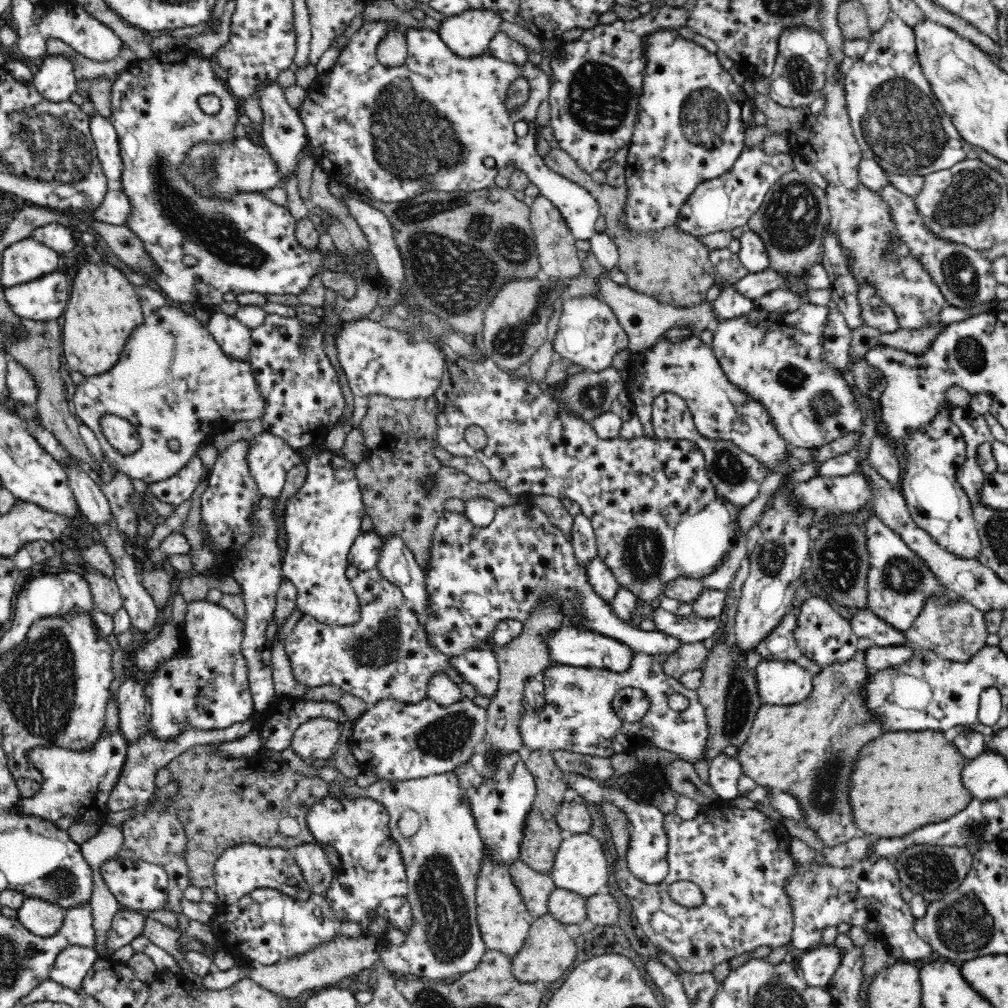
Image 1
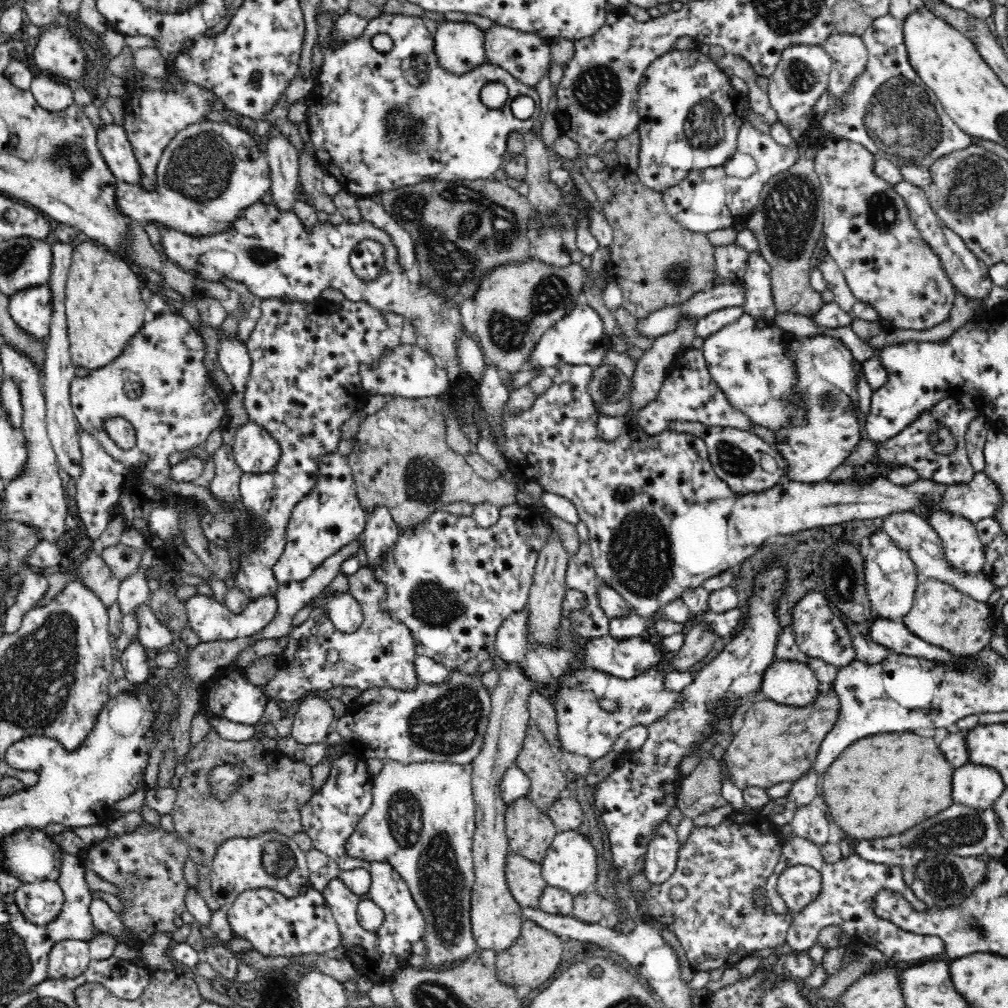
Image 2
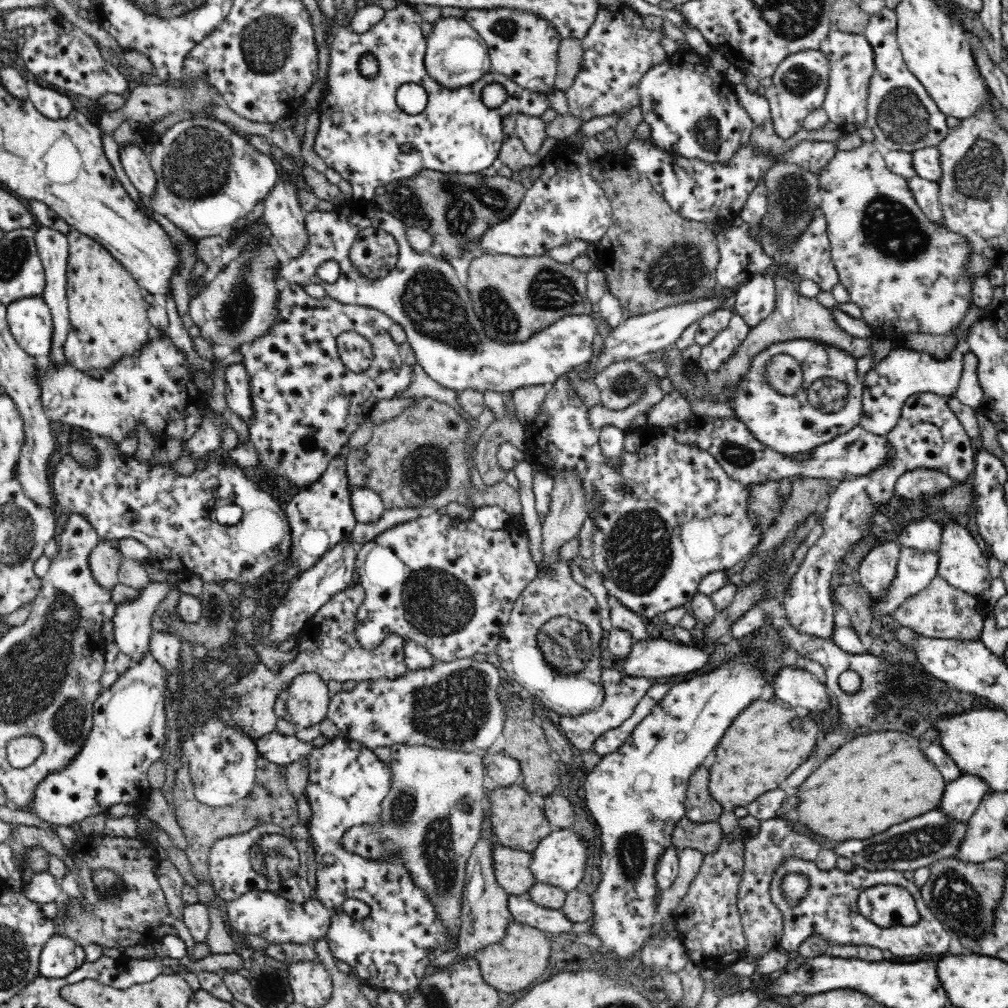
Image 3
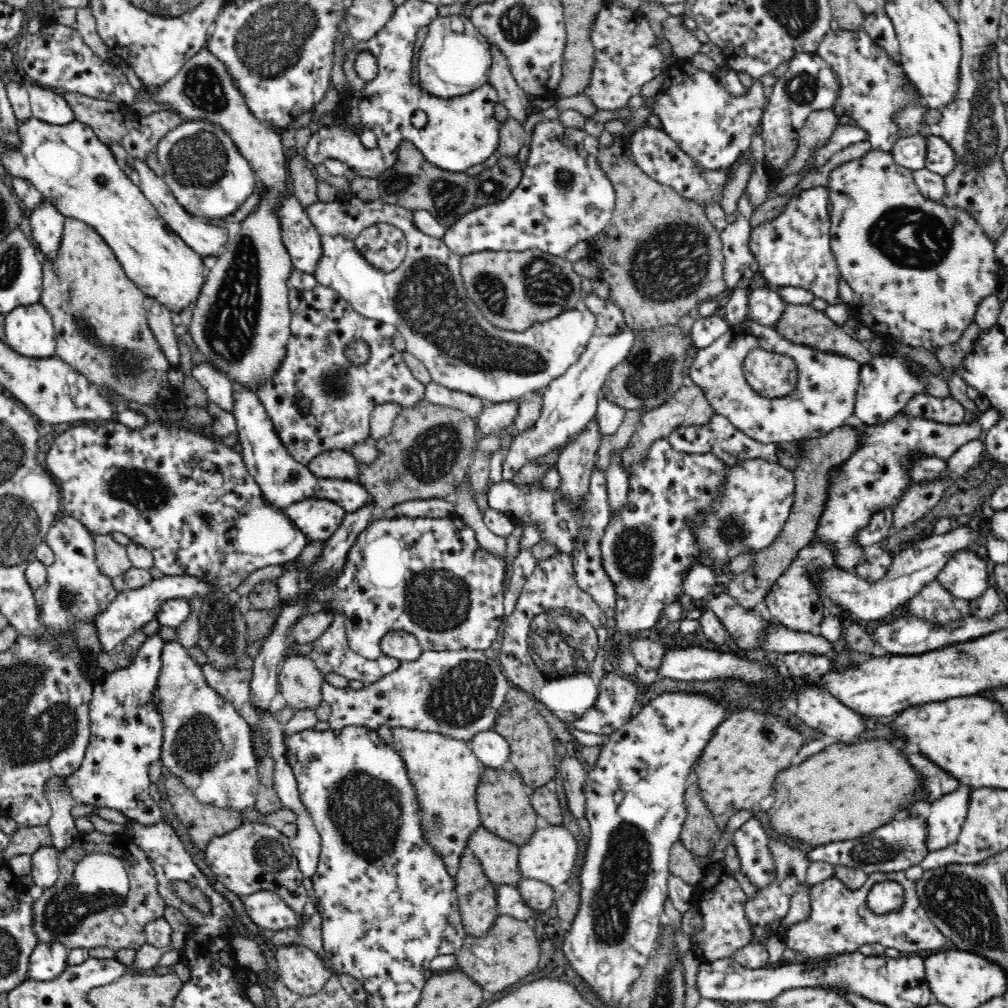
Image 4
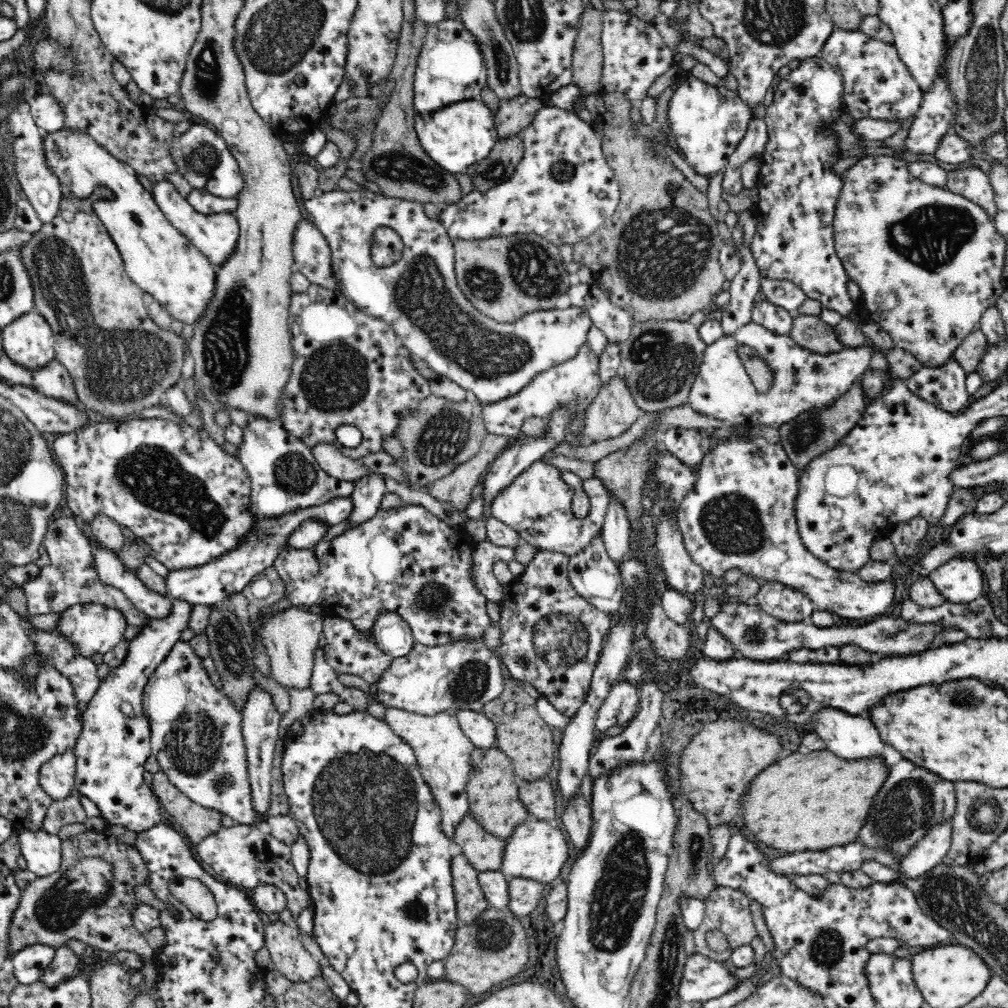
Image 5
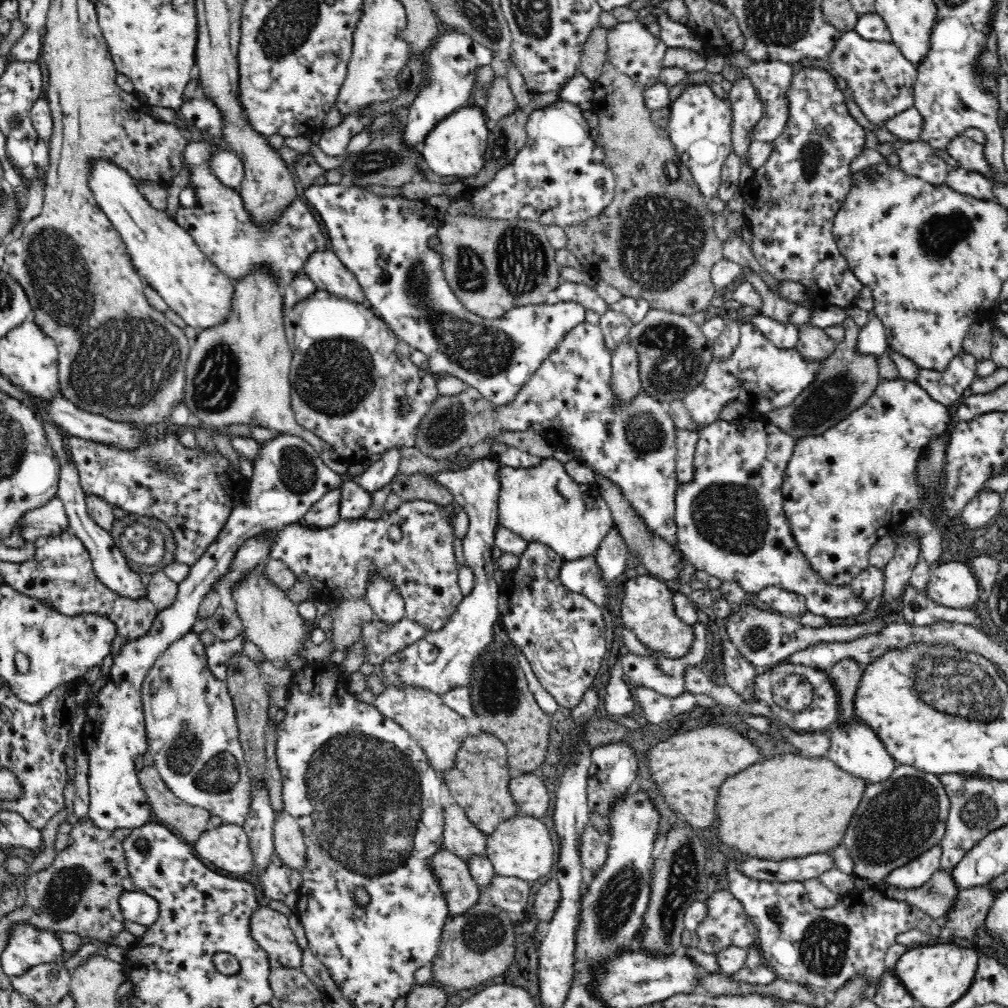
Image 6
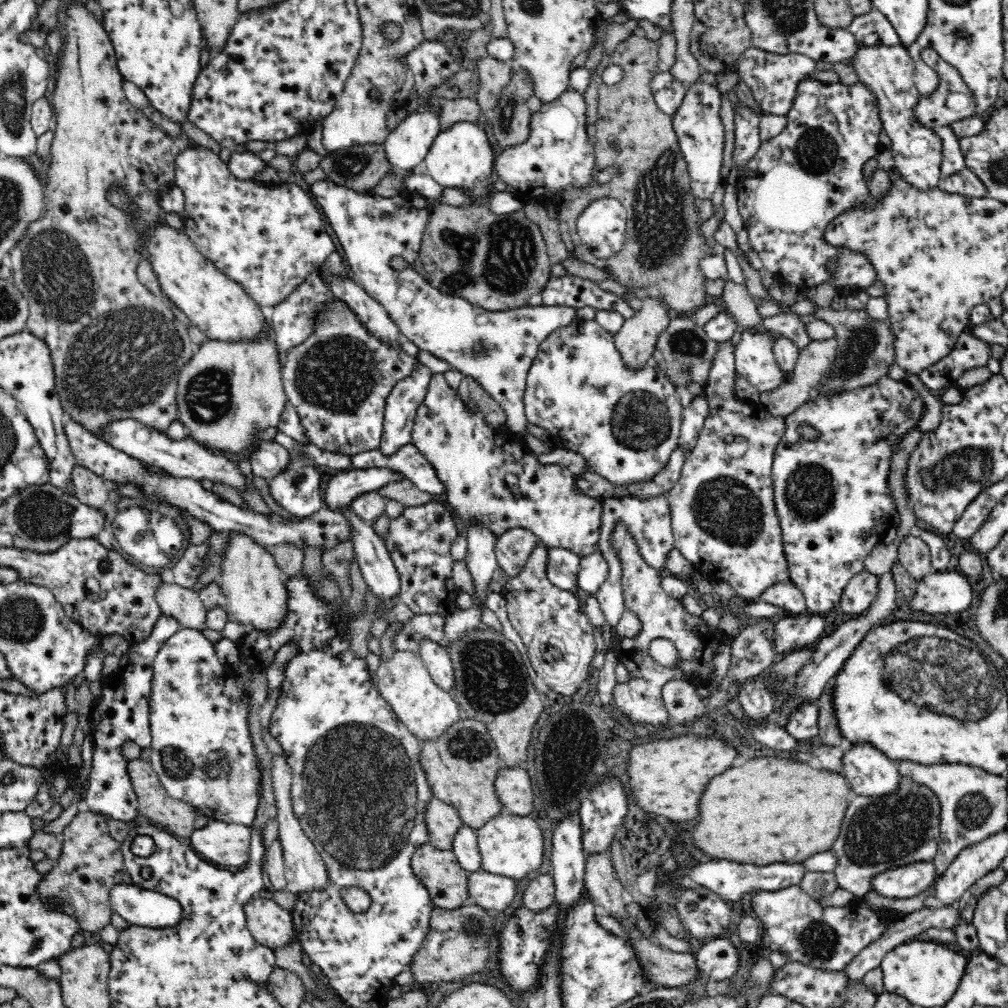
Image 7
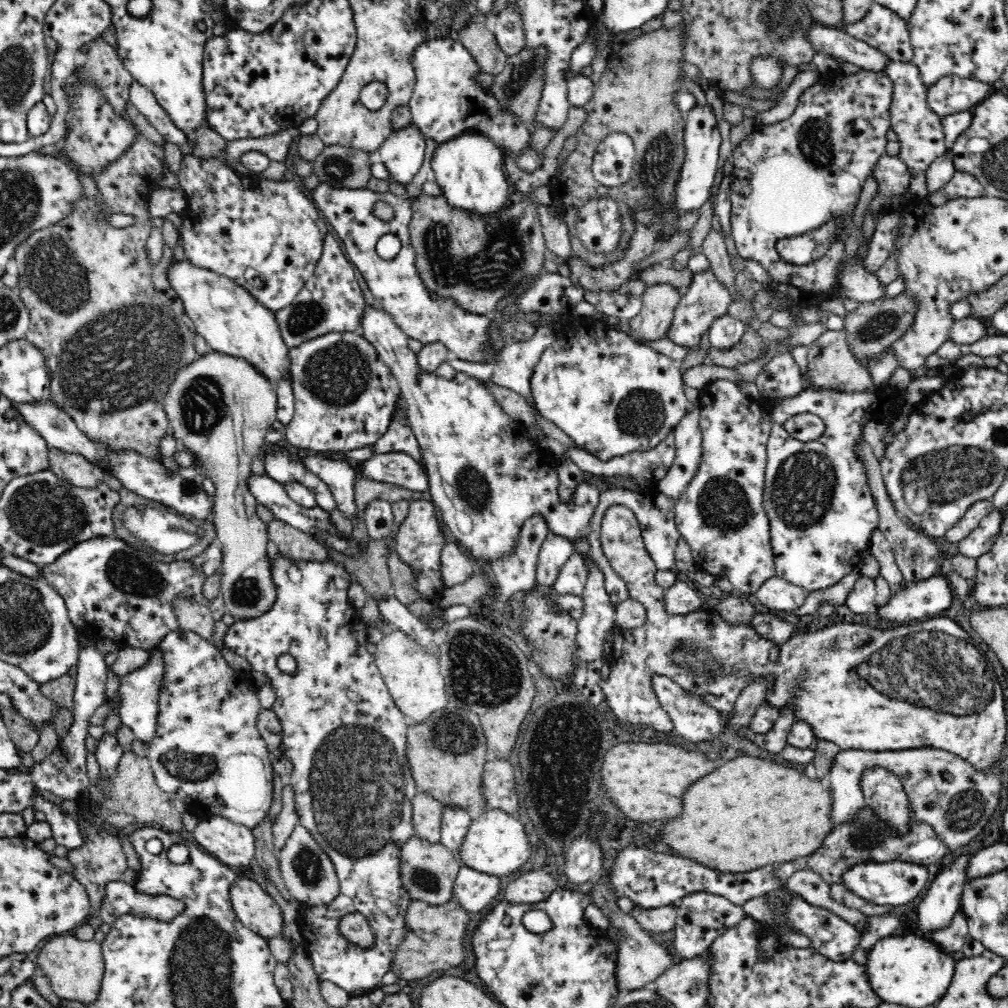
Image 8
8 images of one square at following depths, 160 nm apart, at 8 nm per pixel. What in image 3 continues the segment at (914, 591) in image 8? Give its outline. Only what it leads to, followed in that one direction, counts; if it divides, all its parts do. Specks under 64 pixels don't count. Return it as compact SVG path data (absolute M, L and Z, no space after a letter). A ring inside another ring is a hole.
M956 520L942 524L941 545L939 546L939 568L937 575L946 579L954 588L959 588L974 596L985 593L990 588L992 575L987 566L987 556L974 539L974 536Z

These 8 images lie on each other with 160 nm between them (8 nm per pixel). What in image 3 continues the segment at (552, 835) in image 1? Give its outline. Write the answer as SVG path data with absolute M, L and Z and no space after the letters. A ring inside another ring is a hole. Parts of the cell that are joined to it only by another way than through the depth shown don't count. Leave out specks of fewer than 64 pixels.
M516 785L510 788L493 786L490 805L492 805L491 826L494 828L495 840L501 846L533 854L538 844L554 831L543 810L532 801L531 795L523 786Z

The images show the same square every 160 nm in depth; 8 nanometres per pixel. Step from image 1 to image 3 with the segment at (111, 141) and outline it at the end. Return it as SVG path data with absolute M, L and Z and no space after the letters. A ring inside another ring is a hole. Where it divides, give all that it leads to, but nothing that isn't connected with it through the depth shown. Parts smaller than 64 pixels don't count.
M127 142L119 147L119 160L138 192L152 196L156 190L156 177L150 167L150 156L132 142Z

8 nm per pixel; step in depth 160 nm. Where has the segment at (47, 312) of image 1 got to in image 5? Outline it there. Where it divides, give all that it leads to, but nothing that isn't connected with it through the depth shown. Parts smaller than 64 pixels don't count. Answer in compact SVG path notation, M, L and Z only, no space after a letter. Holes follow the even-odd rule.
M36 310L2 329L2 337L4 351L16 365L35 370L55 360L54 332Z

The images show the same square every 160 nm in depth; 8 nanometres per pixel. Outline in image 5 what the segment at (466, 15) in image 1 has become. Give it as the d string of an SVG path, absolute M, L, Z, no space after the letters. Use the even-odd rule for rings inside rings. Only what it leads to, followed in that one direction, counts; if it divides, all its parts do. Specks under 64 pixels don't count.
M445 18L426 28L426 36L422 40L422 48L418 54L413 83L413 110L420 114L428 114L456 102L481 97L482 90L487 87L487 66L476 37L458 18Z

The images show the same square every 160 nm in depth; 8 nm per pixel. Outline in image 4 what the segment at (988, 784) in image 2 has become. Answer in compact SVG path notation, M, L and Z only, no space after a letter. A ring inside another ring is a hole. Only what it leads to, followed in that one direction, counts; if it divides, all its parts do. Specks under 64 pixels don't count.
M960 784L951 794L944 794L932 802L932 810L927 820L928 840L926 840L930 851L947 848L959 838L968 815L970 798L972 788Z

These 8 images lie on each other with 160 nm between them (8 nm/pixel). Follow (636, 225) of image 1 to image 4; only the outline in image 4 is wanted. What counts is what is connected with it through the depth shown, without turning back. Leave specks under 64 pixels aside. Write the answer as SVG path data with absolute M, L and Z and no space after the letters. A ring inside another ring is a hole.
M676 57L661 72L663 76L660 90L652 96L652 112L659 118L662 130L675 140L681 149L691 156L699 166L708 170L729 168L734 162L740 160L743 154L750 149L752 136L757 132L757 126L761 123L762 108L764 108L763 85L760 80L755 80L750 88L750 94L746 97L736 97L727 92L719 82L716 75L694 67L691 59Z

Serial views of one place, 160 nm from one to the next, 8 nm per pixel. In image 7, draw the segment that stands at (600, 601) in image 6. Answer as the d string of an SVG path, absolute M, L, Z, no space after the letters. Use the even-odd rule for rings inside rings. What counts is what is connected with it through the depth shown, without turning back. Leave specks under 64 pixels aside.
M560 547L549 548L548 578L562 590L575 591L580 574L581 556Z

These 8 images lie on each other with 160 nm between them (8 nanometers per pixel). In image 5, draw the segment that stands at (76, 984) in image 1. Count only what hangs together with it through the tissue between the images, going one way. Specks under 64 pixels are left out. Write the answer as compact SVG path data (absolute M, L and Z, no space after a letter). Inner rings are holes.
M36 944L12 954L14 976L22 984L34 984L41 979L54 960L56 949L45 944Z

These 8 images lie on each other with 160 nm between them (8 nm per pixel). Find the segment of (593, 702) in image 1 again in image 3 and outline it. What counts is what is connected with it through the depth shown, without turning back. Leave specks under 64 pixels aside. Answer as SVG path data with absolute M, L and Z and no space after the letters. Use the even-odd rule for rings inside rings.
M612 668L601 670L600 682L605 690L605 699L602 706L586 715L570 716L569 714L562 714L556 717L558 727L569 740L577 756L594 751L596 740L604 732L622 726L632 716L637 702L645 696L654 680L646 677L631 677L620 669Z

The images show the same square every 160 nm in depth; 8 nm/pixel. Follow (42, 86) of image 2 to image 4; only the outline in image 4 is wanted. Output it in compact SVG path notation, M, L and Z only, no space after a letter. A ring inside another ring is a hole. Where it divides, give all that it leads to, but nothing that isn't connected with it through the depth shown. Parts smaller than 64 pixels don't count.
M36 84L28 87L34 117L51 125L65 125L75 120L73 110L63 96L55 94L49 88L39 88Z

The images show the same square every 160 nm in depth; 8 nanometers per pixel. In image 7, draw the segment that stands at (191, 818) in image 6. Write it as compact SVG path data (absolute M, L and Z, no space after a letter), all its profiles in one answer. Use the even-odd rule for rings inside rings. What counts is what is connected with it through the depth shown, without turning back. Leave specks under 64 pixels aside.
M134 759L128 761L127 764L130 781L132 781L135 794L138 796L138 813L158 823L158 825L162 824L163 828L176 838L190 841L192 833L196 830L195 825L196 820L198 820L198 810L185 801L170 797L164 787L162 787L159 777L151 768L149 762Z

